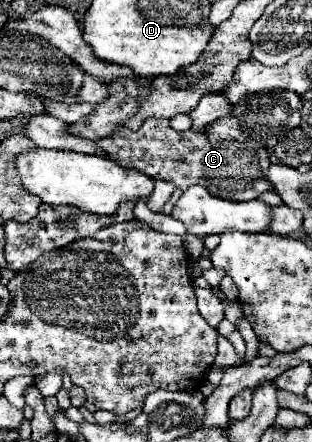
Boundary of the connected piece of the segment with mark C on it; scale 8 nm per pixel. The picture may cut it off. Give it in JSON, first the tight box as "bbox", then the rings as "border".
{"bbox":[96,117,272,201],"border":[[[222,117],[218,121],[212,121],[202,133],[198,131],[174,131],[170,127],[168,119],[146,119],[146,123],[142,123],[142,127],[138,131],[130,131],[126,127],[118,127],[110,137],[96,141],[96,145],[114,161],[120,161],[122,165],[132,165],[140,171],[144,171],[148,177],[152,177],[154,181],[164,179],[164,181],[172,181],[178,189],[186,191],[192,185],[202,185],[204,189],[208,189],[212,195],[218,195],[222,199],[230,199],[230,201],[252,201],[258,195],[262,195],[264,191],[272,191],[272,187],[264,181],[264,171],[270,165],[270,157],[268,151],[262,143],[252,141],[242,129],[236,117]]]}

